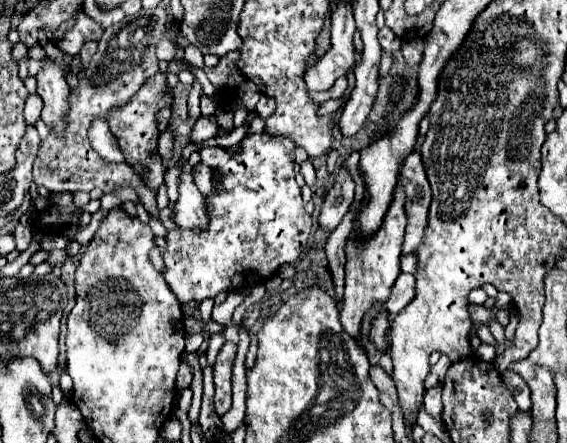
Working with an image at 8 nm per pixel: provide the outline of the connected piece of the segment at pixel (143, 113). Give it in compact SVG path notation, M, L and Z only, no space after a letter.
M157 72L155 76L151 76L145 86L125 104L119 108L113 108L113 112L109 114L107 122L111 132L115 134L121 152L125 154L125 160L129 164L141 164L145 166L143 170L143 180L147 182L147 186L151 186L151 190L157 190L163 184L163 168L161 166L161 156L157 154L157 142L159 142L159 128L157 128L157 114L161 110L159 102L165 102L165 108L173 106L173 92L167 86L167 76L163 72Z

